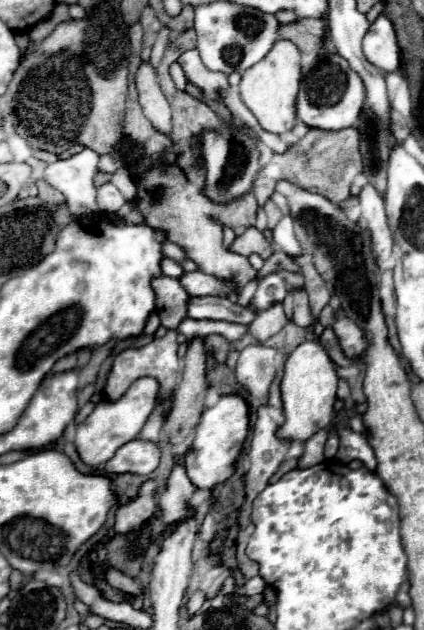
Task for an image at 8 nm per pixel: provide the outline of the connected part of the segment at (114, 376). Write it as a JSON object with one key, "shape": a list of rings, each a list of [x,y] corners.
{"shape":[[[168,331],[164,337],[154,339],[152,343],[140,347],[140,349],[126,349],[122,351],[112,365],[112,371],[108,375],[108,383],[104,389],[104,395],[108,401],[116,401],[124,395],[124,391],[130,387],[130,383],[134,383],[138,377],[156,377],[160,381],[160,399],[166,399],[172,395],[178,379],[180,379],[180,367],[178,367],[178,341],[176,341],[176,331]]]}

